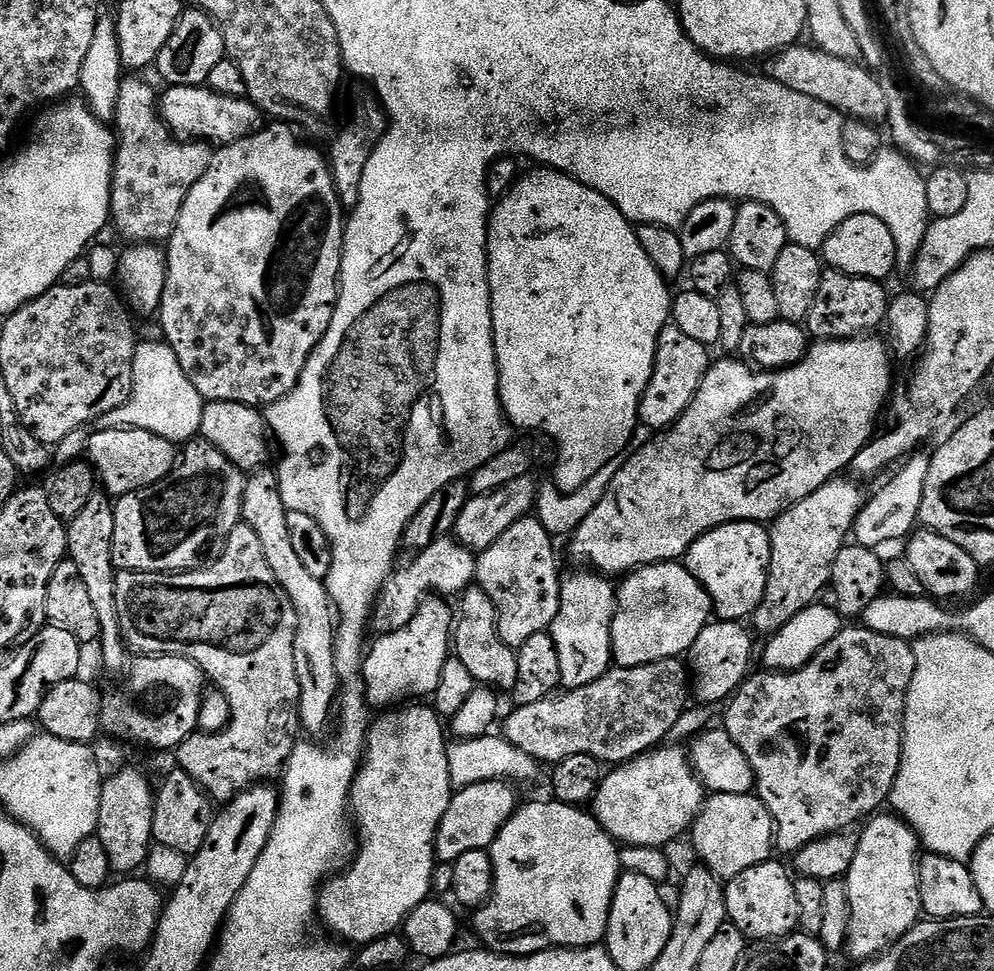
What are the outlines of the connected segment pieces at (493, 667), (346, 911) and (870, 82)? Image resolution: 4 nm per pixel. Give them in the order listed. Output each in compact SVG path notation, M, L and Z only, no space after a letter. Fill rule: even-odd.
M473 586L460 593L458 603L460 605L456 604L454 608L454 631L451 640L455 659L460 660L462 666L466 666L466 670L470 670L477 685L493 690L511 690L518 674L516 649L506 646L500 640L494 602L486 598L479 586Z
M412 702L407 706L393 707L377 716L380 717L377 720L375 717L368 725L368 735L364 737L364 755L352 783L350 816L356 819L355 831L358 833L356 861L348 869L345 867L339 874L325 879L318 893L318 916L322 924L334 935L341 936L336 938L349 940L344 942L355 946L393 935L408 919L408 915L423 900L429 899L432 875L438 867L436 830L446 810L450 810L454 795L448 765L449 741L444 740L446 728L440 725L443 723L435 707L424 702Z
M795 44L771 57L765 64L765 75L787 89L824 102L841 114L867 123L878 124L888 116L887 96L881 79L855 61L836 58L815 46Z

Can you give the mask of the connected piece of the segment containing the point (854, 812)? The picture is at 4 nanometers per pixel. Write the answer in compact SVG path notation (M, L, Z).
M845 626L829 644L822 646L814 659L793 672L770 672L749 675L740 688L727 701L728 713L724 716L722 727L730 734L730 738L738 746L738 750L746 756L750 770L756 776L755 795L759 796L770 814L774 825L774 844L789 854L800 852L808 843L814 843L825 836L852 830L861 822L867 821L873 814L879 813L883 804L889 803L892 787L898 778L898 766L902 758L904 745L904 711L906 710L906 694L910 690L910 682L914 678L916 659L912 653L912 644L907 640L890 638L886 634L874 634L874 630L863 626Z

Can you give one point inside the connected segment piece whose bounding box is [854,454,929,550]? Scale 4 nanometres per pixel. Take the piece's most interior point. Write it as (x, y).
(892, 513)

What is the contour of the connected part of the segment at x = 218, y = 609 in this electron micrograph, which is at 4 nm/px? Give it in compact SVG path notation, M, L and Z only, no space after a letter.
M240 523L226 542L223 552L215 557L207 566L201 567L199 570L185 570L182 572L166 573L166 572L122 572L116 573L116 606L118 608L118 622L120 629L124 635L124 642L129 649L135 650L140 654L151 654L153 656L181 656L190 662L194 662L204 671L205 677L209 681L212 680L215 687L222 694L226 694L226 702L230 702L230 714L232 720L220 732L202 732L195 731L192 735L185 738L180 743L179 748L175 749L175 763L178 767L190 774L190 778L203 788L213 801L227 802L239 796L246 788L263 785L265 782L272 782L272 779L279 777L283 773L288 760L292 756L292 750L298 743L296 731L301 731L300 723L300 687L298 686L298 674L296 673L296 651L294 650L294 642L296 641L296 615L294 614L294 606L290 602L290 598L286 594L286 590L282 590L282 586L278 582L278 578L274 578L274 570L270 570L270 566L266 562L266 554L262 554L262 542L258 542L258 534L254 534L254 530L246 523Z

